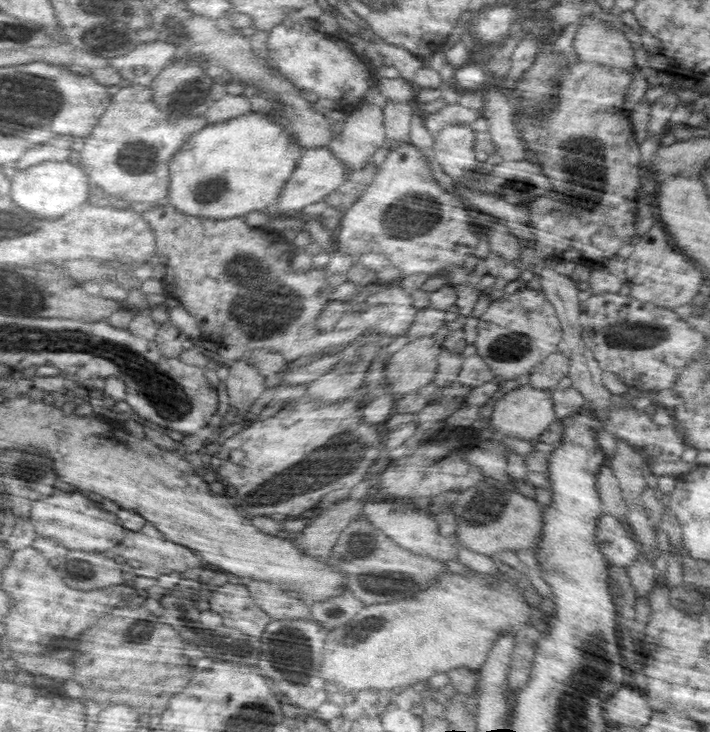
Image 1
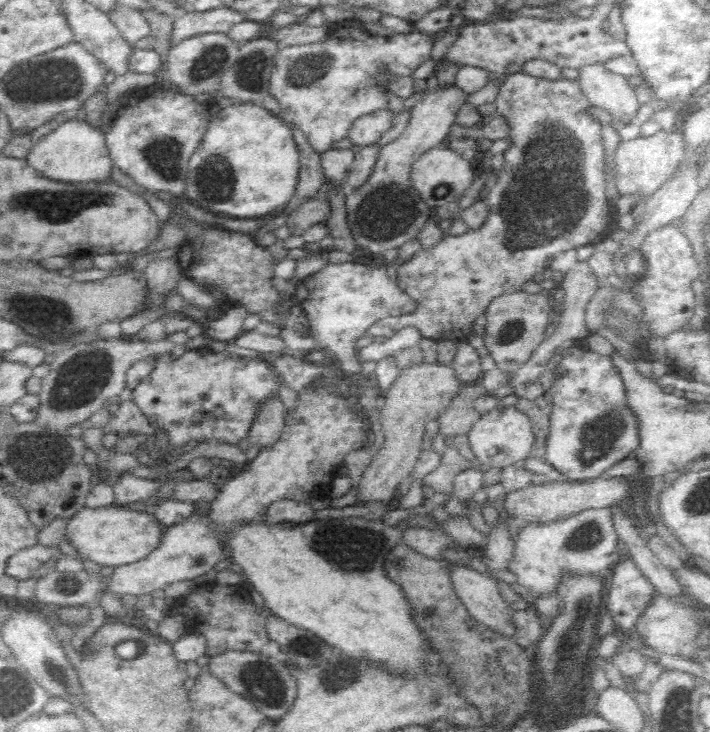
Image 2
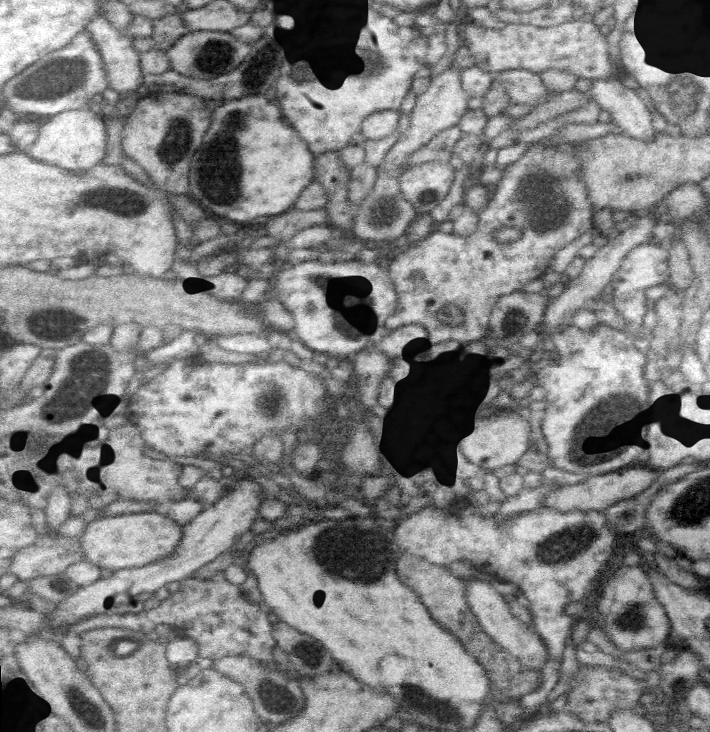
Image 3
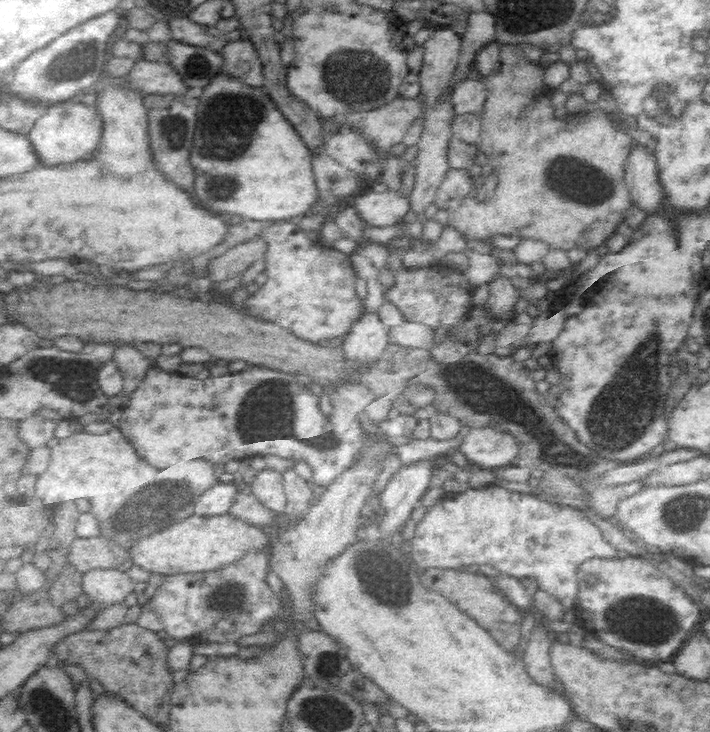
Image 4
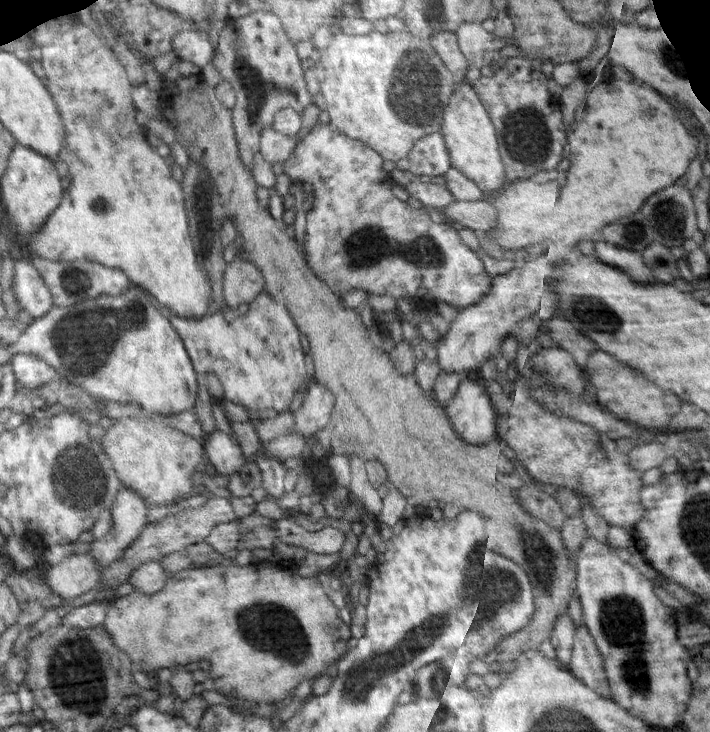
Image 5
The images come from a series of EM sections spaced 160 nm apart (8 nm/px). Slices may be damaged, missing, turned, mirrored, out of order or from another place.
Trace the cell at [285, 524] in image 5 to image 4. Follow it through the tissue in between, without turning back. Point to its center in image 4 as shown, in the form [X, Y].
[503, 294]

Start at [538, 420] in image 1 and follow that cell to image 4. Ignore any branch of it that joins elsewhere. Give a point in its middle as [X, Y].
[491, 450]

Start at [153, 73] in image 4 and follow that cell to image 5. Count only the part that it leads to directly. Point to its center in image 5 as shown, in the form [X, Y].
[33, 295]

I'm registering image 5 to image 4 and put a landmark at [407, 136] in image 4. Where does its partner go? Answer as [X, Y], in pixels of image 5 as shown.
[159, 506]

